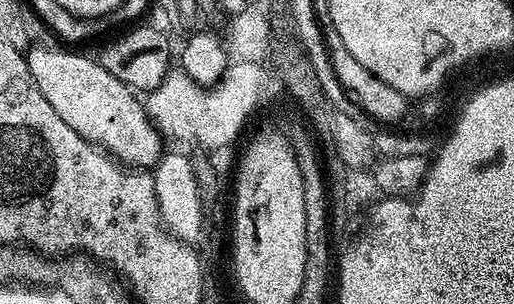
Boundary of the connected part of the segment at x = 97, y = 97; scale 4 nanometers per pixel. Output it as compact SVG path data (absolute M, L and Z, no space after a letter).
M31 46L25 52L26 64L32 73L32 81L40 85L40 93L44 93L48 105L56 109L58 116L67 125L72 125L80 137L101 145L127 168L157 168L164 154L164 139L146 114L143 100L125 83L112 77L108 69L101 67L97 58L77 55L74 49L49 51L38 46Z

